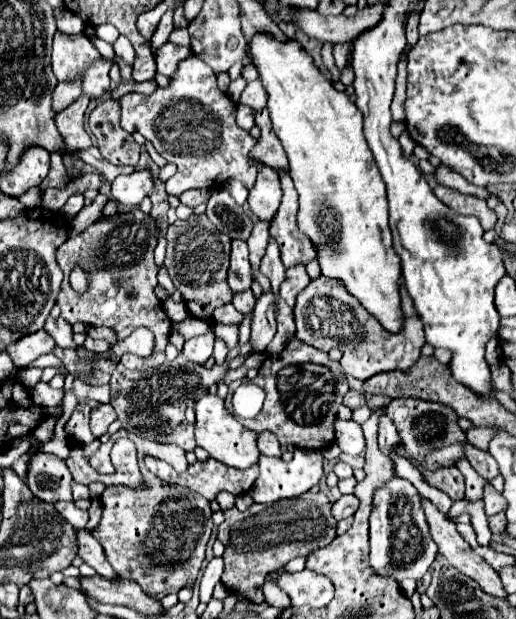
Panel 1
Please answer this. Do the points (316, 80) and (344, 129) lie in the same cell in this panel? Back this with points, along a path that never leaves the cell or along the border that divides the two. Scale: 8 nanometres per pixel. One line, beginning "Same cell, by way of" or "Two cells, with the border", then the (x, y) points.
Same cell, by way of (337, 125)

